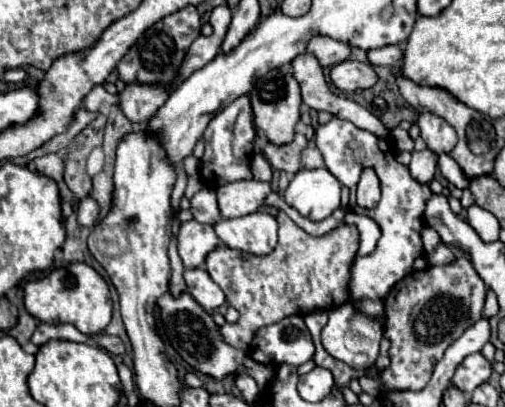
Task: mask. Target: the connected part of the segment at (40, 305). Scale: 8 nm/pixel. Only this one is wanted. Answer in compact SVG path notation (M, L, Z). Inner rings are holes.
M69 264L53 270L39 280L25 284L25 308L31 316L47 324L73 324L83 334L103 332L111 322L111 300L107 282L87 264Z

